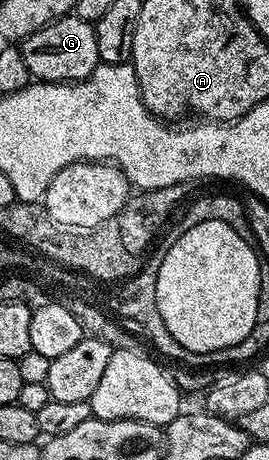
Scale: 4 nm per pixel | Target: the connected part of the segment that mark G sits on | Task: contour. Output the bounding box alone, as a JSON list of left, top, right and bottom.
[18,16,101,82]

